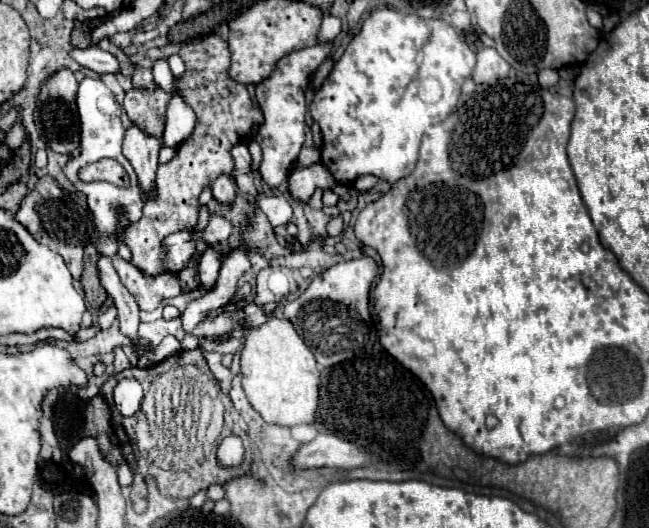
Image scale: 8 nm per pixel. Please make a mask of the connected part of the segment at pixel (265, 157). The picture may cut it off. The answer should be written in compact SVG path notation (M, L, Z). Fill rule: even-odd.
M322 42L318 46L288 54L290 58L282 60L280 66L276 68L276 72L272 72L272 76L268 80L264 80L256 86L256 98L258 98L258 104L264 114L264 122L256 134L256 140L262 148L262 162L260 162L258 170L260 170L262 180L270 188L276 188L280 182L284 182L296 164L298 152L306 139L305 92L308 88L308 80L310 80L312 72L330 56L332 46L334 46L334 42ZM306 56L314 56L314 60L306 58Z

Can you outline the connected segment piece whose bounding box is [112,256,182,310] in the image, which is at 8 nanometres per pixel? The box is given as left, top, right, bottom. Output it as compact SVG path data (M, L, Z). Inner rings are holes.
M114 256L114 268L124 286L134 294L142 310L154 310L162 298L173 298L180 294L180 284L174 274L161 273L158 276L142 274L132 262Z

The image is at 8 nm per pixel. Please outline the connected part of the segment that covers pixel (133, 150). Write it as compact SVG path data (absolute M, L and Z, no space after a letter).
M138 124L126 128L124 156L128 156L130 164L136 168L146 200L152 200L152 196L156 196L154 178L158 168L158 148L160 148L160 140L146 134Z

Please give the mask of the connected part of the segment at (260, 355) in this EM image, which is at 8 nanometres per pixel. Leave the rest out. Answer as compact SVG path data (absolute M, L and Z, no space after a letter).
M270 316L262 326L246 332L246 342L240 352L240 376L248 402L266 422L278 426L314 422L320 386L318 364L288 320Z

